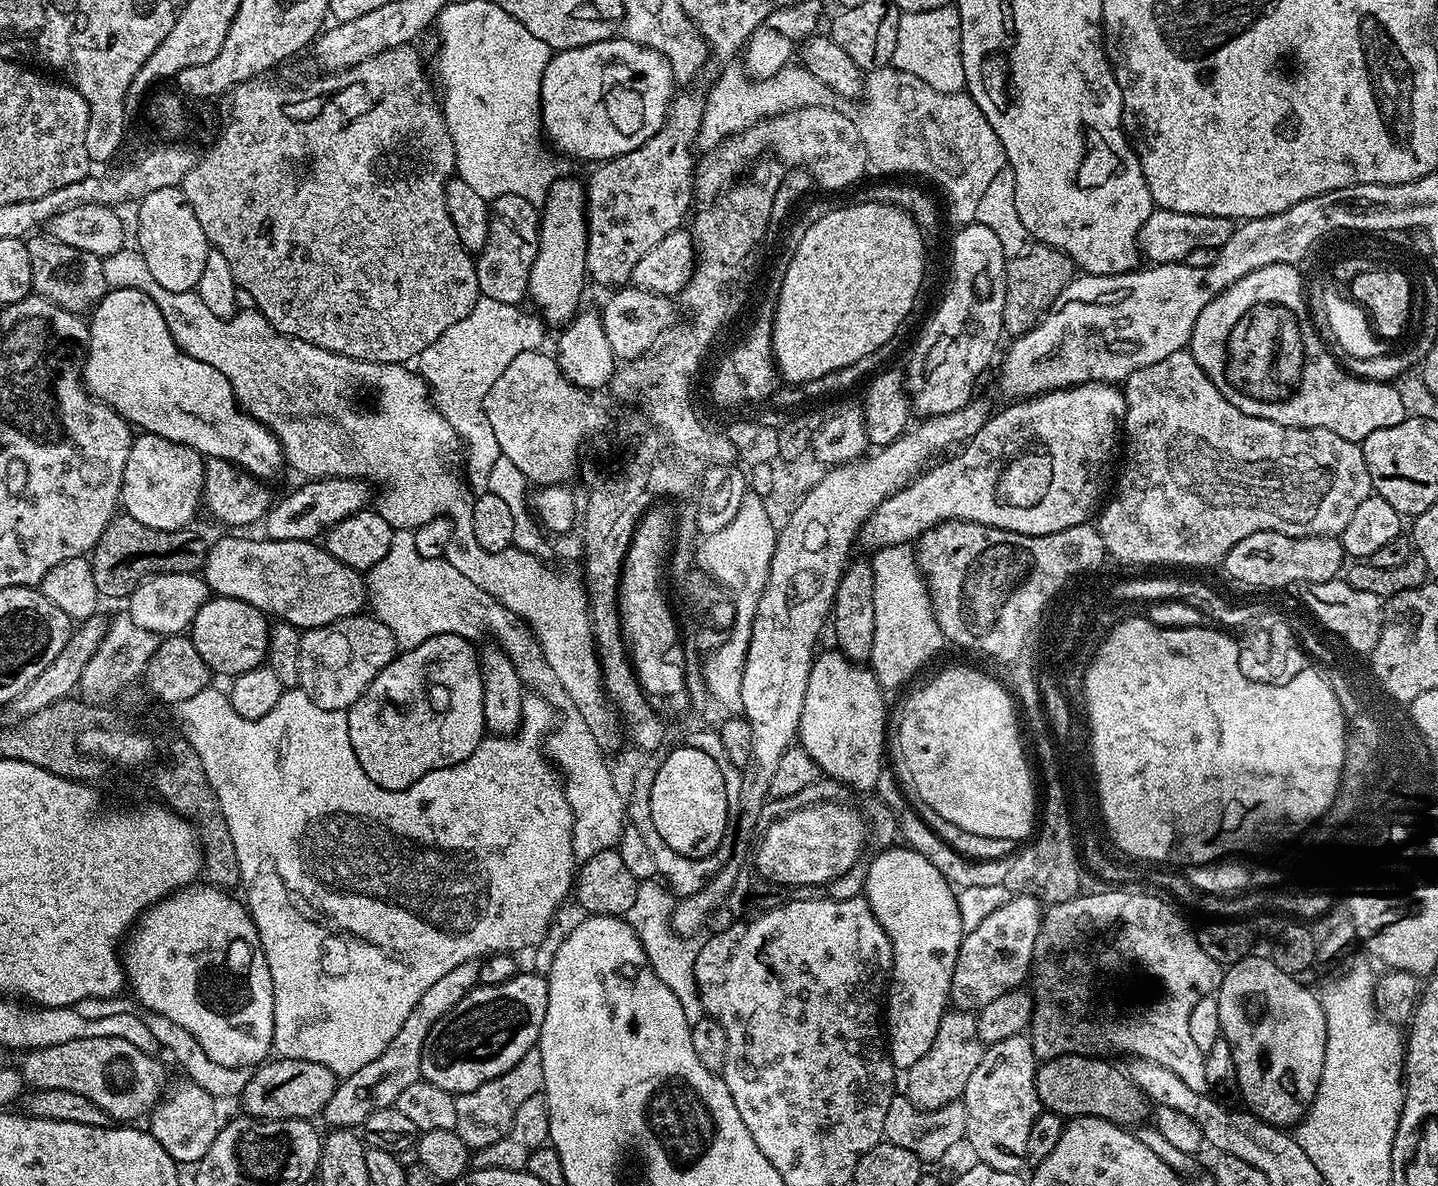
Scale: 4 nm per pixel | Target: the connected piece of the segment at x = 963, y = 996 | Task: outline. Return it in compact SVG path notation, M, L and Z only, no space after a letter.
M1013 895L1006 906L998 906L994 914L986 914L965 935L954 966L951 1003L959 1011L973 1014L990 1006L994 998L1002 998L1012 988L1021 987L1034 968L1036 939L1040 933L1042 905L1032 896Z

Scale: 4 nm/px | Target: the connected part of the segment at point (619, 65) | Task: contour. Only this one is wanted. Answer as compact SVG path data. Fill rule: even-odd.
M627 38L557 51L542 76L543 131L558 151L580 160L603 162L630 154L666 123L674 95L672 84L668 59L656 49Z

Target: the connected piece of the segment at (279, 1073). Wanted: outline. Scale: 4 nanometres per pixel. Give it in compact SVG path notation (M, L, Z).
M272 1058L251 1073L238 1100L239 1103L244 1103L244 1108L248 1111L245 1113L253 1120L311 1121L312 1116L319 1117L323 1113L337 1083L337 1076L326 1070L326 1066L318 1066L318 1062Z

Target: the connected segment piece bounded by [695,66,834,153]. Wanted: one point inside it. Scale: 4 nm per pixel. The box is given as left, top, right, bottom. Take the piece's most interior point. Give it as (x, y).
(735, 101)

